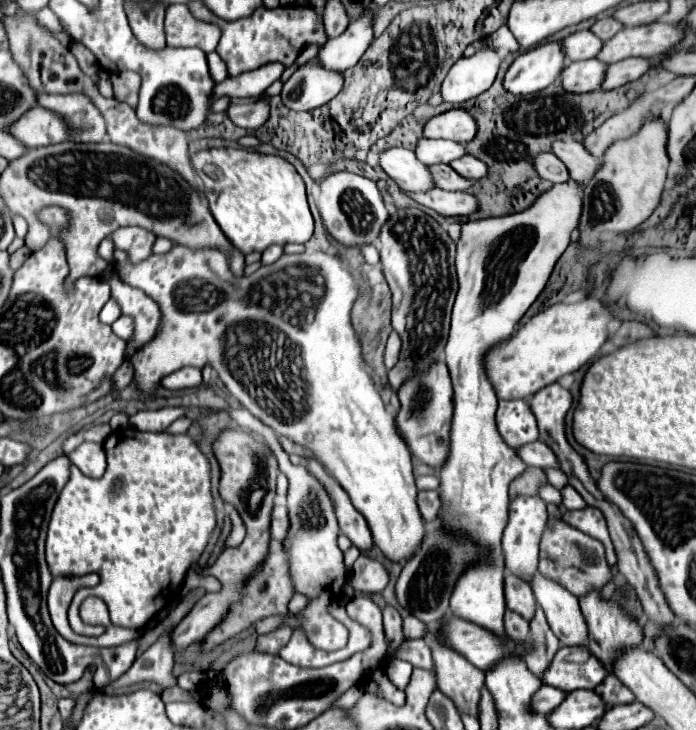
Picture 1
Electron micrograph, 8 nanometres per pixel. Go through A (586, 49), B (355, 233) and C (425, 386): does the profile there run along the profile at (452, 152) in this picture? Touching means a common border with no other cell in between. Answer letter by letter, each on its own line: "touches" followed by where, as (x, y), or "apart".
A: apart
B: apart
C: apart

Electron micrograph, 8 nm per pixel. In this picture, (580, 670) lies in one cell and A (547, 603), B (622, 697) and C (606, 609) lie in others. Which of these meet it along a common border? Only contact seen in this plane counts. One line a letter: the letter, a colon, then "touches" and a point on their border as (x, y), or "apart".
A: touches (574, 645)
B: touches (600, 683)
C: touches (597, 659)

